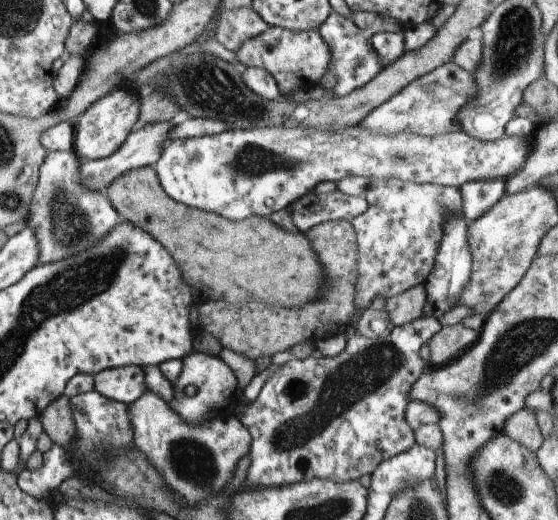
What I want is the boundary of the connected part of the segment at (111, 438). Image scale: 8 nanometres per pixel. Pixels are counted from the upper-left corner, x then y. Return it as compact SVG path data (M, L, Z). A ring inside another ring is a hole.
M93 389L92 391L72 396L70 398L70 409L77 440L67 448L53 444L51 449L43 454L43 467L40 470L32 471L25 468L18 474L19 488L38 499L50 498L51 491L58 490L59 485L68 478L77 477L95 484L95 480L92 479L96 475L95 469L103 468L111 458L117 456L117 452L125 450L125 448L136 448L134 444L134 428L130 419L130 406L128 403L107 398Z

